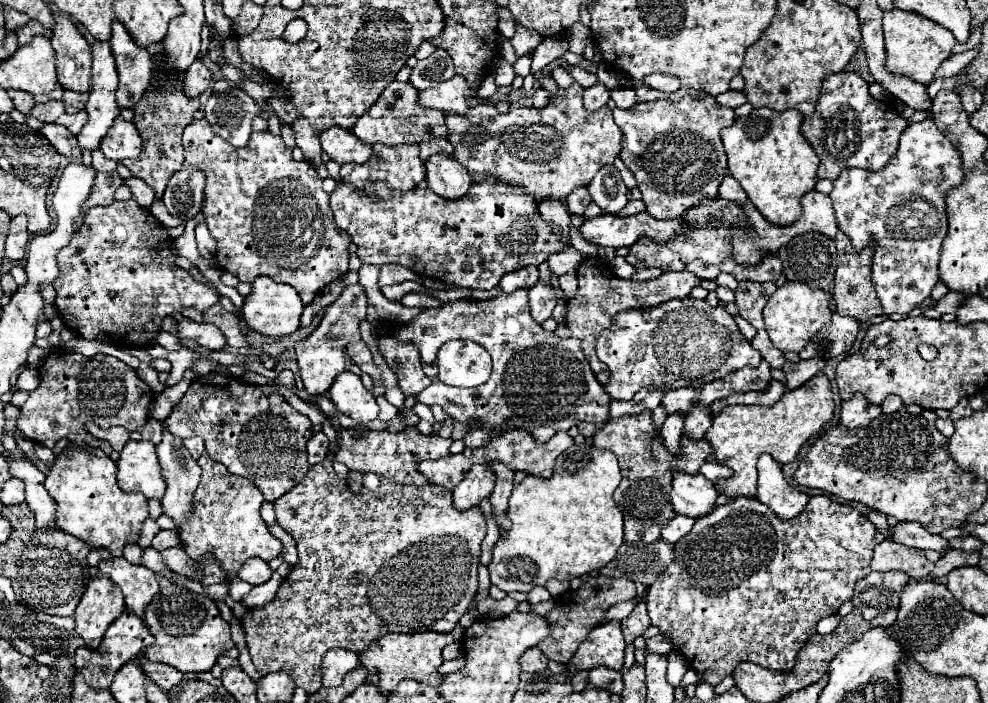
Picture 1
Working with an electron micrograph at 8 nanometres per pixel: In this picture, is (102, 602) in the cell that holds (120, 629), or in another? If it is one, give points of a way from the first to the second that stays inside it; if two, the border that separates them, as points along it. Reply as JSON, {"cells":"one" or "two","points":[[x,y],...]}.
{"cells":"two","points":[[86,647],[96,650],[107,628],[123,613],[126,607]]}

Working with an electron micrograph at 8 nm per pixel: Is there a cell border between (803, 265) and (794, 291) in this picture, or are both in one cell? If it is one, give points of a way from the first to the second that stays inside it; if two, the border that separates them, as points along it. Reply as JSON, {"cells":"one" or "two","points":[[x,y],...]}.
{"cells":"two","points":[[788,281],[799,280],[799,282],[804,282],[805,284],[807,284],[807,286],[810,286],[811,288],[829,292]]}

